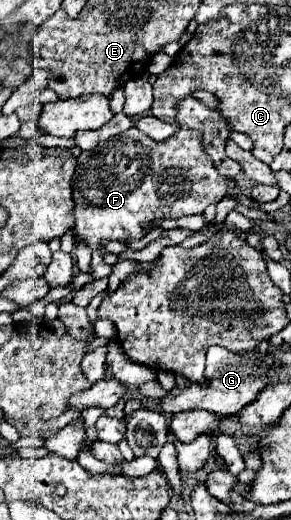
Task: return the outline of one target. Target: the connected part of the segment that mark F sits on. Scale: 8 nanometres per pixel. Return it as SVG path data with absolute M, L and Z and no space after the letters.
M131 127L121 135L103 141L91 151L81 151L77 157L77 167L73 173L73 235L75 243L83 241L93 253L101 253L103 261L117 261L117 253L109 253L103 241L125 241L145 237L147 227L157 219L177 219L193 213L203 213L207 205L219 203L227 195L229 179L219 175L211 163L211 157L203 153L201 135L193 129L181 127L171 139L157 143L151 137L143 135L139 129Z

